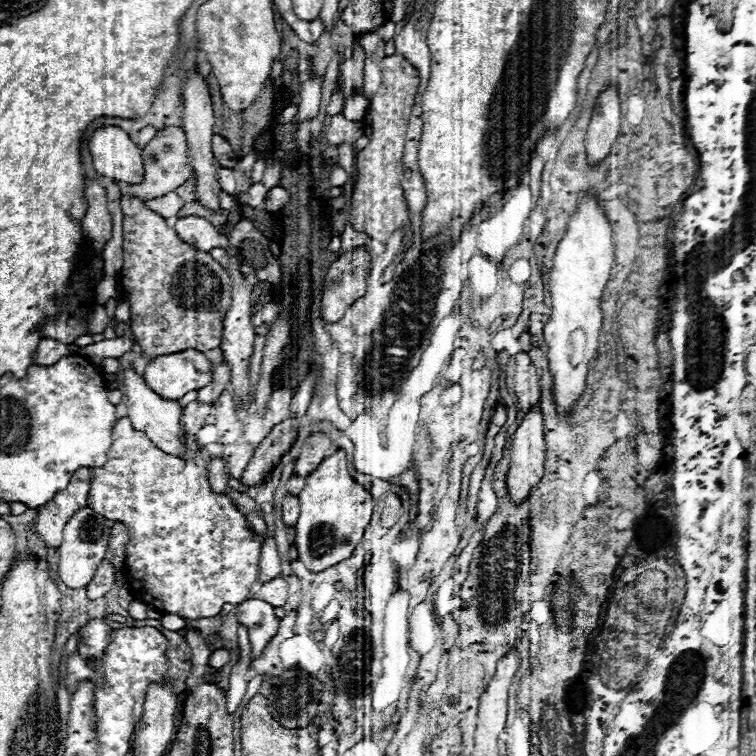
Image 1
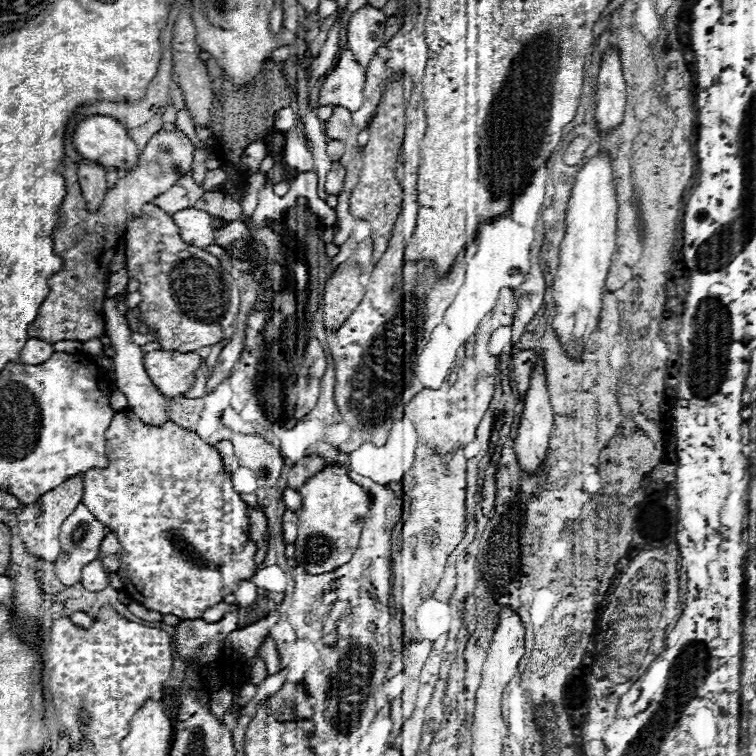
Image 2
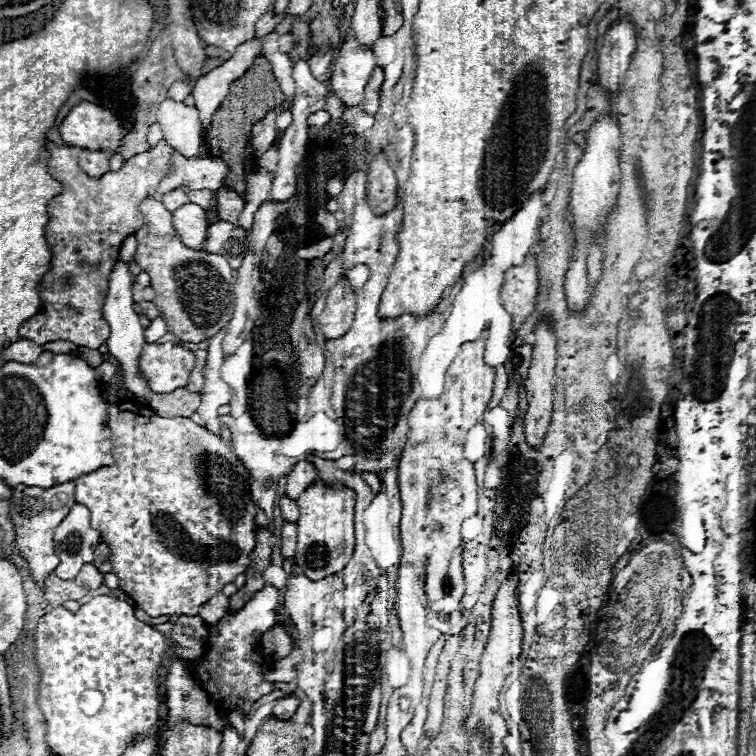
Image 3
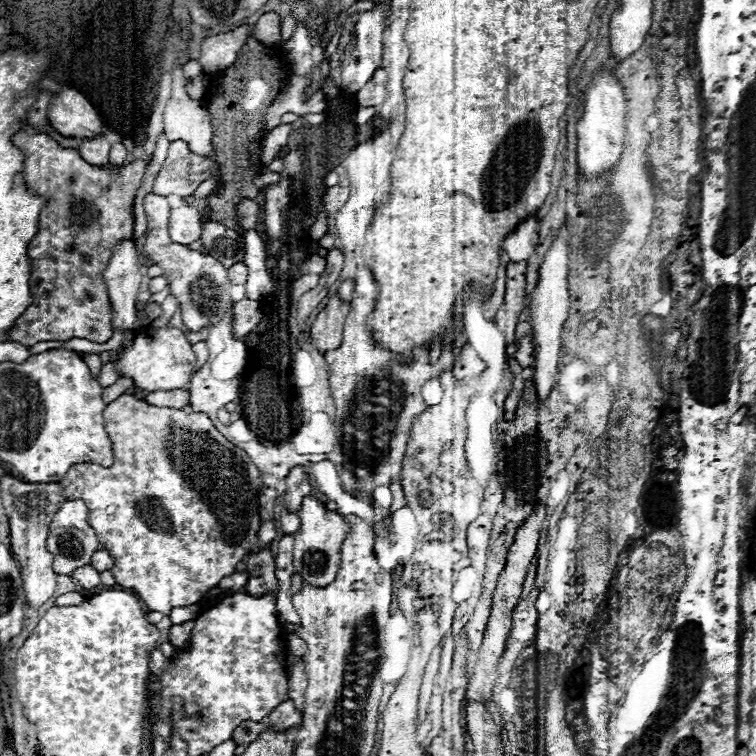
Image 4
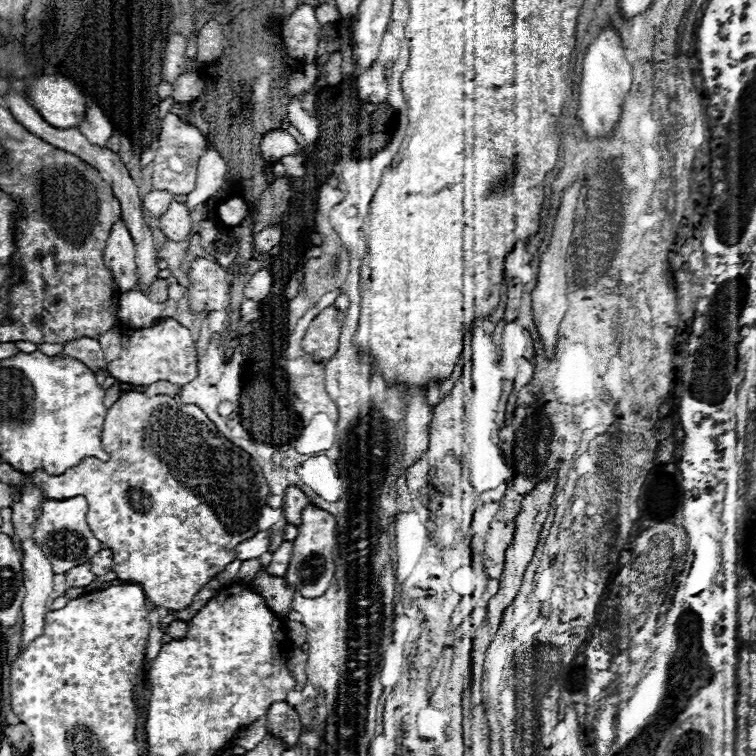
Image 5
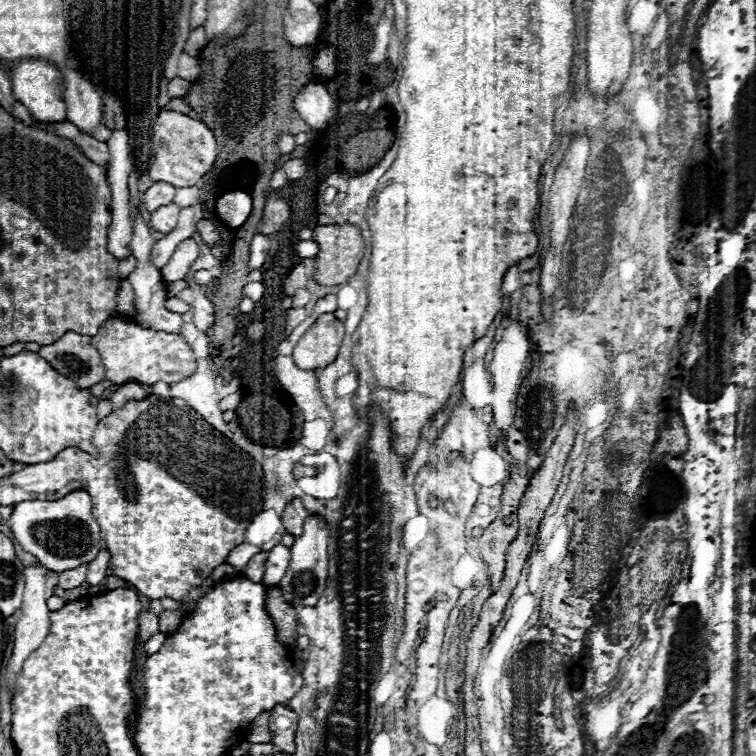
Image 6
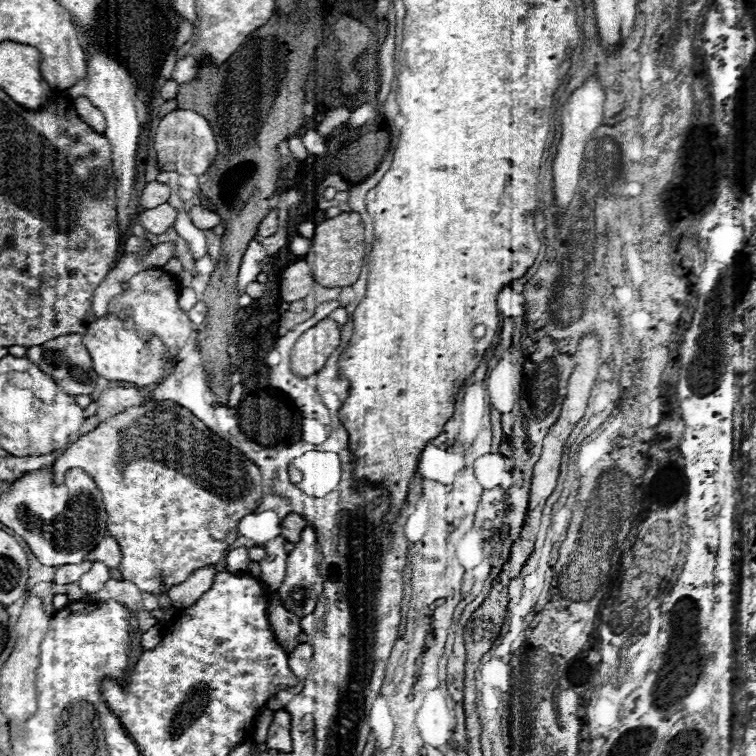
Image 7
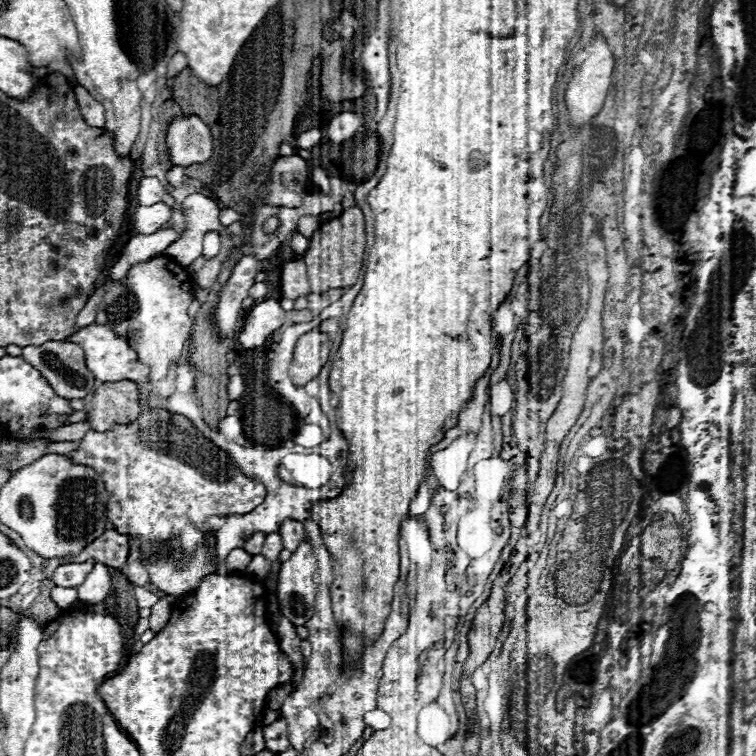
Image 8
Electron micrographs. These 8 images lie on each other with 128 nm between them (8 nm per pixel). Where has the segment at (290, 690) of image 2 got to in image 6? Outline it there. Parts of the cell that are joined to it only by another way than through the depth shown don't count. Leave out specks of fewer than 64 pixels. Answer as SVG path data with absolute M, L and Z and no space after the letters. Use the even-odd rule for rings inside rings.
M278 704L272 710L270 716L270 732L272 732L272 744L286 754L294 752L294 732L296 732L298 716L288 706Z

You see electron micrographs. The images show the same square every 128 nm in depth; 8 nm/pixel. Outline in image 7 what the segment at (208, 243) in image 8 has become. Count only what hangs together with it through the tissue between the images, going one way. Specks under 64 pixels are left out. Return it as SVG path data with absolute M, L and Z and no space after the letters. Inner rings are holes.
M208 252L196 260L196 272L200 272L200 274L210 274L210 272L214 272L214 268L216 268L216 260Z

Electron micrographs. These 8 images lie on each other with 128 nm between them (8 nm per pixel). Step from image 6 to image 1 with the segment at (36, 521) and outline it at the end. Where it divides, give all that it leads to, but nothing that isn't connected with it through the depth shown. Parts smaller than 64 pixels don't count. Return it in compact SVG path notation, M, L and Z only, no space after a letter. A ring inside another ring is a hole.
M82 508L78 510L68 524L64 526L64 540L60 544L60 560L58 560L58 578L68 586L68 588L86 588L86 584L92 580L98 564L104 560L106 550L108 550L108 540L110 540L110 528L114 522L102 518L96 514L92 508Z

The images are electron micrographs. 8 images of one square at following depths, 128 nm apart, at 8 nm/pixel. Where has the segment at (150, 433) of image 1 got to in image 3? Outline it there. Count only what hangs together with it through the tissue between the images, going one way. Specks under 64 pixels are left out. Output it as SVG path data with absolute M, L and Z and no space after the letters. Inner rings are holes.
M118 260L114 270L110 272L108 294L106 294L106 302L104 302L104 308L102 308L102 314L104 314L106 322L110 324L110 338L106 340L106 346L108 346L108 352L120 362L122 386L148 406L148 398L152 396L152 392L150 392L146 380L142 380L142 376L138 372L138 356L140 356L140 350L142 350L142 344L144 344L144 328L140 326L138 314L134 312L132 284L134 284L134 278L132 278L130 266L126 262Z

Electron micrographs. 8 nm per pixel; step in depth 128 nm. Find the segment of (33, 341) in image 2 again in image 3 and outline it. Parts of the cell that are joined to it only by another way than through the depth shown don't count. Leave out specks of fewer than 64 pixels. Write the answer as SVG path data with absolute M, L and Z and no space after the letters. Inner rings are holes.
M18 340L2 350L2 360L16 360L16 362L28 364L28 362L36 360L36 356L40 356L40 352L42 352L40 344L36 344L32 340Z

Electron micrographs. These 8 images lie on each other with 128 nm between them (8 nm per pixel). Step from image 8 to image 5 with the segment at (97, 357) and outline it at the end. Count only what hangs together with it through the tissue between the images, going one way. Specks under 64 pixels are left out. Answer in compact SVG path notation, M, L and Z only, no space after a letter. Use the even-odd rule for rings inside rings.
M172 318L160 320L156 326L140 328L140 330L114 326L108 332L100 334L98 342L102 344L104 358L108 362L108 374L116 378L118 382L150 386L158 380L166 380L166 382L184 386L198 376L198 370L196 370L198 356L196 356L190 330Z

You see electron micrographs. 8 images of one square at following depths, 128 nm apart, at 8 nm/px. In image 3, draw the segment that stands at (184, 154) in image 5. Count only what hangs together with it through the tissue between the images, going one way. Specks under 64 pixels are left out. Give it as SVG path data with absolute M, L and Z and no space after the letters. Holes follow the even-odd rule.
M178 150L172 154L172 172L158 184L158 194L168 194L176 188L190 190L218 190L226 178L224 160L210 156L182 156Z

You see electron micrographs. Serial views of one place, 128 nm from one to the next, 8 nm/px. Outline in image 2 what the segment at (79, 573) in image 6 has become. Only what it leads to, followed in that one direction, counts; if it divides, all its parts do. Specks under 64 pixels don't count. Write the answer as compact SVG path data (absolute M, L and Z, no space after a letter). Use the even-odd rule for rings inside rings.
M94 560L92 564L86 564L82 568L82 578L80 578L82 586L90 592L98 592L104 590L108 586L108 572L104 572L100 560Z

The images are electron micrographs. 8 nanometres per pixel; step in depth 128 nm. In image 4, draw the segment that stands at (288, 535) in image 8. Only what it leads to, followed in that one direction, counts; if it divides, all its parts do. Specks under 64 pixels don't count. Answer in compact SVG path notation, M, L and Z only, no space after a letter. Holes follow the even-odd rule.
M292 468L290 474L286 476L286 496L284 496L284 502L286 502L286 510L296 514L302 506L302 498L310 494L310 484L308 484L308 476L304 472L304 468Z

